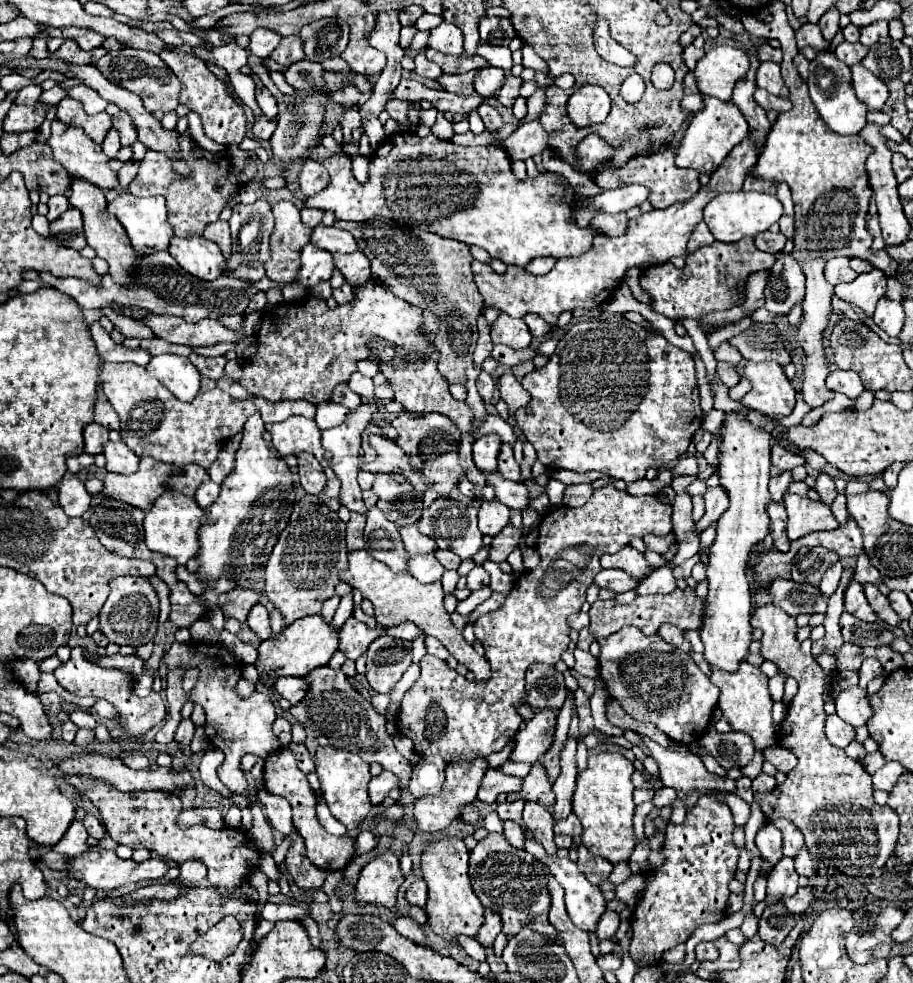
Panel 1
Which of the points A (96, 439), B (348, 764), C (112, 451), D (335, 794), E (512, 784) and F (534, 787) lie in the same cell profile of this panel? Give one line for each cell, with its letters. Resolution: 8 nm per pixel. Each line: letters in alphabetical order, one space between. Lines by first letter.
A
B D
C
E
F

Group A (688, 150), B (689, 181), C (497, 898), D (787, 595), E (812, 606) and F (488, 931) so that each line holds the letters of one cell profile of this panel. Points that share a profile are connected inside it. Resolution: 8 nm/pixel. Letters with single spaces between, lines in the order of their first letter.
A
B
C
D E
F

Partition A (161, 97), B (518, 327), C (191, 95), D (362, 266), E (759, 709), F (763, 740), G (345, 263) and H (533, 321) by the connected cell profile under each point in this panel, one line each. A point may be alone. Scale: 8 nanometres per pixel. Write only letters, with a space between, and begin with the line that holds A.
A
B
C
D G
E F
H

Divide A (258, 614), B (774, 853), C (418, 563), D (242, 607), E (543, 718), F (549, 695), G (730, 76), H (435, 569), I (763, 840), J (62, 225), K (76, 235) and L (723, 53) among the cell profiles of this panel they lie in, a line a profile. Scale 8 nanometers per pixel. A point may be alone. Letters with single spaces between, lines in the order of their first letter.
A
B I
C H
D
E
F
G L
J K

